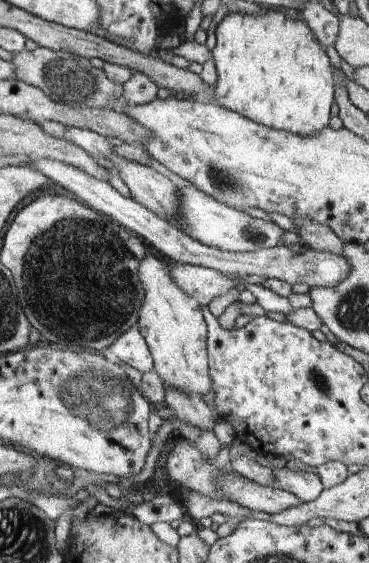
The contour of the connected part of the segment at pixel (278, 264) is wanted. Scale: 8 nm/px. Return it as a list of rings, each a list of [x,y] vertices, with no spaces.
[[[31,158],[29,164],[31,168],[37,169],[51,178],[55,183],[77,195],[78,198],[89,206],[89,208],[121,224],[125,229],[141,236],[143,240],[156,248],[163,256],[169,257],[176,263],[193,264],[208,267],[227,275],[237,274],[239,276],[258,275],[267,279],[280,279],[290,286],[295,283],[305,283],[310,288],[328,287],[332,288],[342,282],[349,270],[348,260],[342,255],[335,255],[324,251],[307,249],[303,254],[294,254],[287,250],[284,245],[275,248],[262,249],[258,252],[225,252],[213,246],[208,246],[187,235],[184,229],[167,222],[167,220],[157,216],[138,204],[132,197],[125,198],[121,192],[117,192],[107,181],[99,180],[76,168],[65,164],[65,162],[54,159]]]

